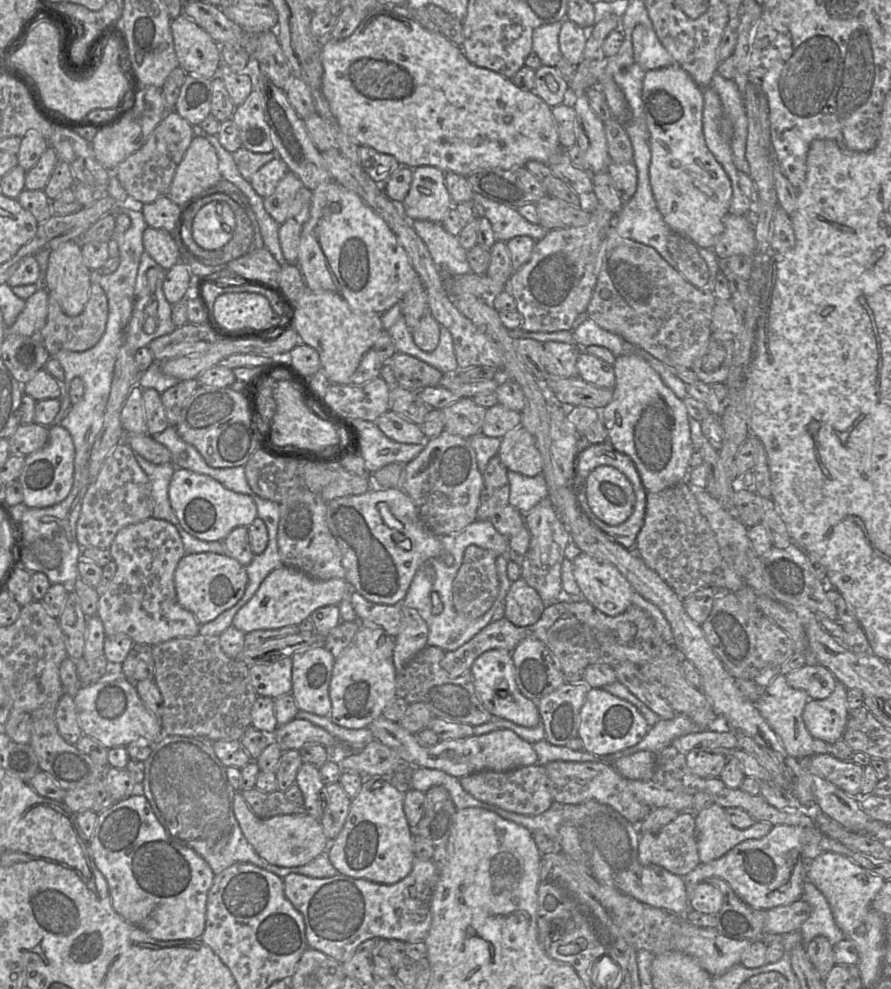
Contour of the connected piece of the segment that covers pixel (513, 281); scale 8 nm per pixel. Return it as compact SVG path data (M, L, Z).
M590 205L590 208L587 224L548 230L536 241L528 261L514 269L505 283L504 291L516 301L523 331L568 331L574 327L579 314L586 311L605 257L604 239L616 217L615 213L599 205Z

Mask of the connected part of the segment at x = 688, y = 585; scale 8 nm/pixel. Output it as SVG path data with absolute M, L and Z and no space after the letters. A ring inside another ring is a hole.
M685 481L660 492L648 492L644 524L633 550L681 599L705 587L736 592L747 585L734 571L734 564L727 564L723 559L714 531L735 531L737 520L739 517L733 518L704 488Z

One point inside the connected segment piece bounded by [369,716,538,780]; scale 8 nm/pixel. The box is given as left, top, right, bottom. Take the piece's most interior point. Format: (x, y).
(501, 750)

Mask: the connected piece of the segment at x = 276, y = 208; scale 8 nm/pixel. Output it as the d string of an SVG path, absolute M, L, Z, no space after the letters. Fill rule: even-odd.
M288 172L278 183L275 191L264 198L265 210L279 224L284 223L297 212L297 193L303 187L302 181Z

